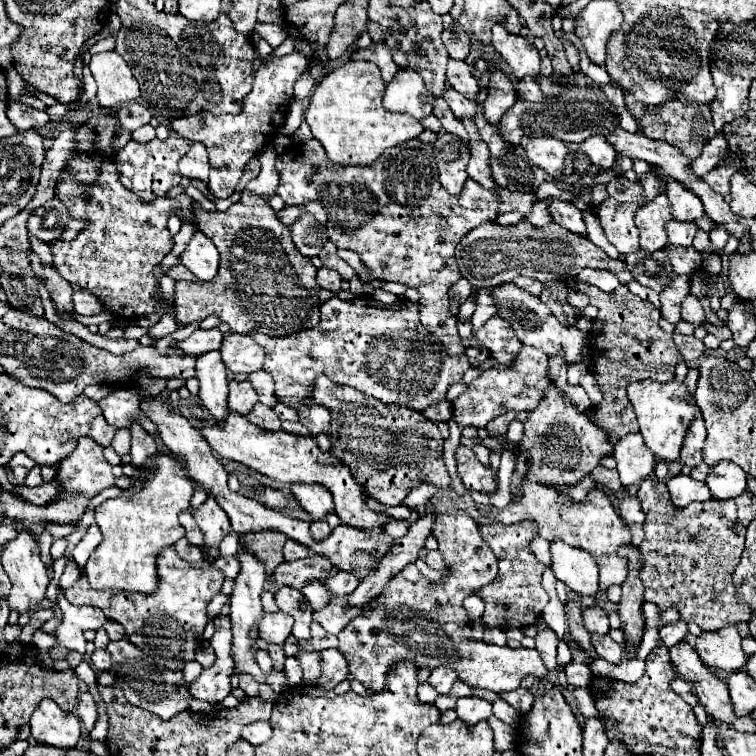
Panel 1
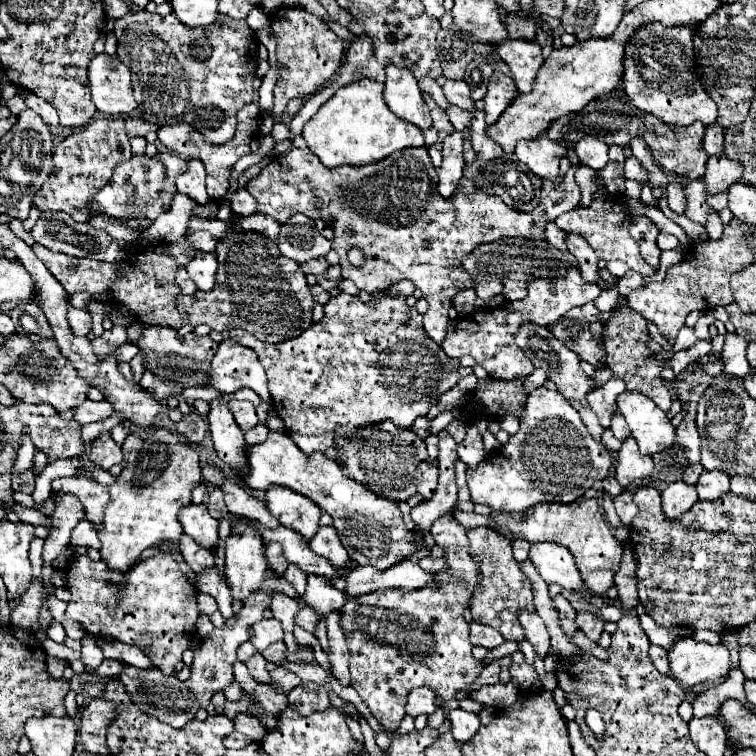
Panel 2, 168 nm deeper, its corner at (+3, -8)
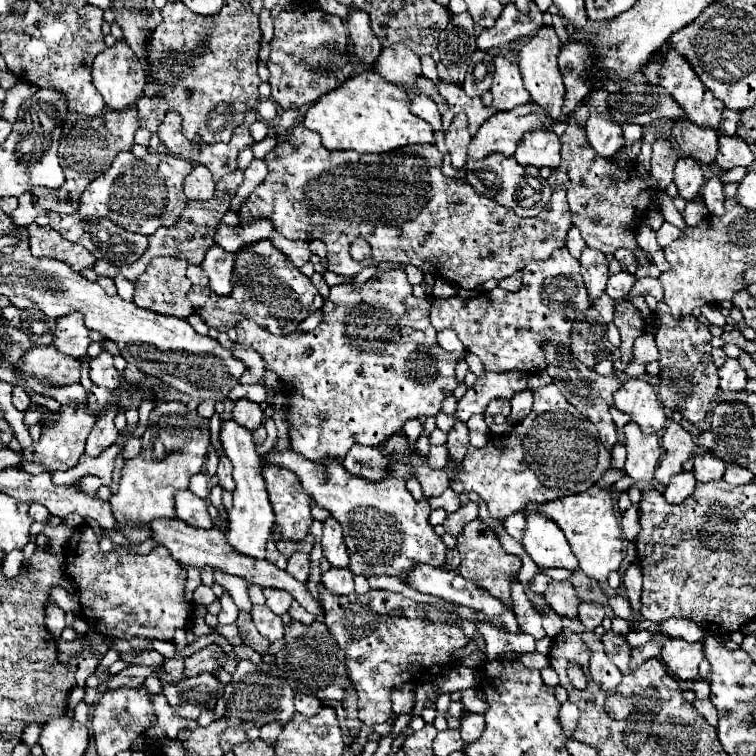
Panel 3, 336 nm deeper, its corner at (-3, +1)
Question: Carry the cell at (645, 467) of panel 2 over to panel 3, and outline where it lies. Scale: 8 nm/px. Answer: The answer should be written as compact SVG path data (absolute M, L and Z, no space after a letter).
M630 422L624 426L624 434L626 434L626 450L628 450L628 458L626 458L626 474L634 480L634 482L650 482L654 478L654 470L658 466L662 448L660 448L660 440L656 434L644 434L640 430L640 426L636 426L636 422Z

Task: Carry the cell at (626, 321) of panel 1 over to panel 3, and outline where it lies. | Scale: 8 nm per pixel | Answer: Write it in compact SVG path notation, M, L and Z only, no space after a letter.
M620 300L620 302L616 302L614 324L618 326L618 332L620 332L620 338L622 338L622 344L620 344L622 362L628 364L630 358L632 358L632 344L642 334L644 318L640 316L640 312L628 300Z

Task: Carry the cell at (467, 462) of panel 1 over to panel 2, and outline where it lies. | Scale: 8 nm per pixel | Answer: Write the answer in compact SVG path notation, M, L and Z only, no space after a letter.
M538 387L528 395L520 431L514 435L514 441L510 439L498 455L484 459L476 469L466 469L466 477L474 503L484 503L494 511L514 513L526 511L540 501L572 503L580 499L594 481L604 479L610 467L612 453L588 433L578 411L558 391Z

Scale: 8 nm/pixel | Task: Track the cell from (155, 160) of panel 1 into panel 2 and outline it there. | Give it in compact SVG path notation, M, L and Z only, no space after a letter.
M160 153L156 157L134 155L130 161L120 163L114 169L110 183L106 183L100 193L90 201L92 213L106 213L110 217L118 217L130 227L146 229L154 223L154 219L166 211L176 195L176 177L186 171L186 161L174 153Z

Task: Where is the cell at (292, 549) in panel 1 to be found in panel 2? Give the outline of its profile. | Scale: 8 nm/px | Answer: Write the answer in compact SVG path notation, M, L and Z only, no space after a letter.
M290 563L284 577L294 585L294 589L296 589L298 597L300 597L304 593L304 589L306 589L306 573L302 573L300 567L294 567L294 563Z

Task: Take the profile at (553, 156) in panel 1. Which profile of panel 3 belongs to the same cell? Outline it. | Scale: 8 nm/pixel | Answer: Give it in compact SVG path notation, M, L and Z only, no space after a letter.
M536 128L520 138L516 154L516 162L522 166L536 168L558 168L560 166L560 140L548 128Z

